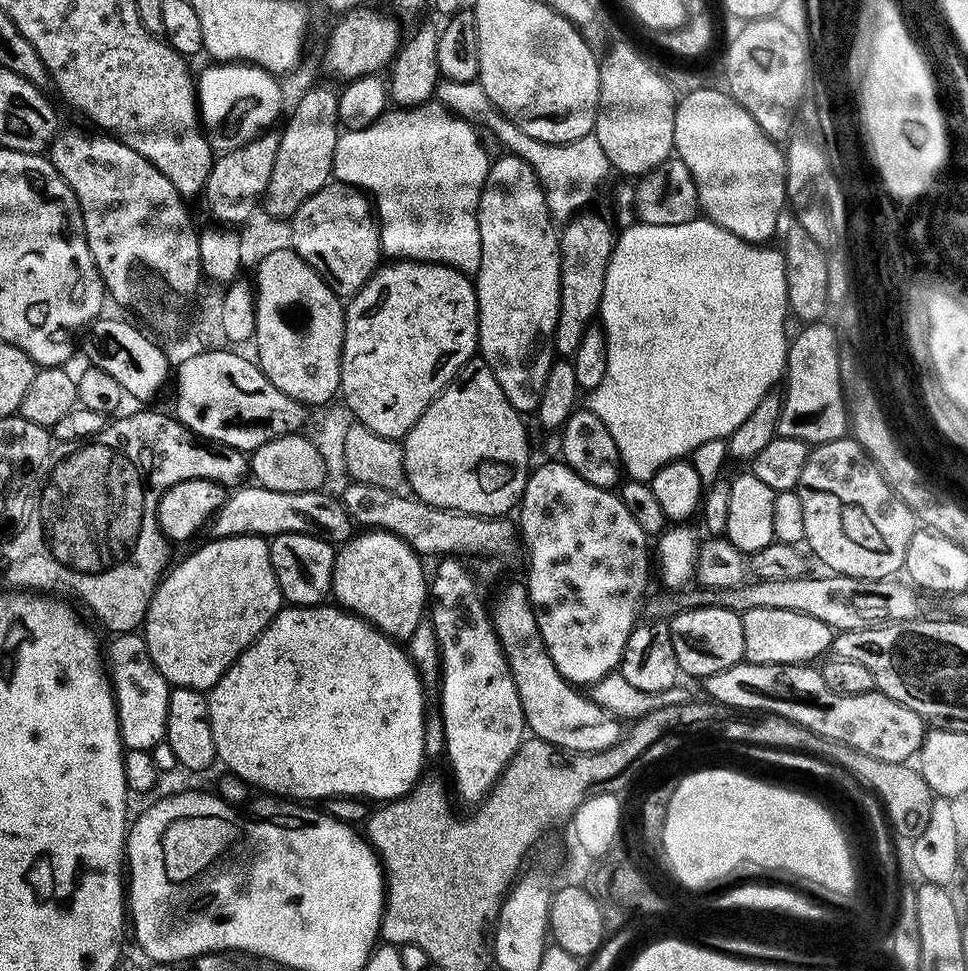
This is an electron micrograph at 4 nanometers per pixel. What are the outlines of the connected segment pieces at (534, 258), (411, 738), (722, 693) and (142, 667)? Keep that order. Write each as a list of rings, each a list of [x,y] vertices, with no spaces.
[[[500,155],[504,156],[491,161],[482,197],[486,208],[496,212],[496,244],[484,243],[480,269],[474,273],[480,335],[478,352],[490,370],[494,370],[494,378],[498,378],[498,386],[502,386],[502,394],[506,394],[510,406],[521,414],[532,414],[542,398],[542,390],[546,390],[546,378],[554,360],[552,335],[560,309],[560,237],[544,200],[544,188],[532,167],[521,156]]]
[[[284,606],[273,620],[268,623],[266,630],[260,635],[255,642],[247,648],[247,650],[231,664],[226,670],[226,674],[222,674],[220,681],[214,685],[207,693],[208,709],[210,710],[210,730],[214,734],[214,746],[219,763],[225,764],[224,768],[235,776],[240,776],[253,789],[263,790],[265,793],[271,794],[277,798],[287,798],[293,802],[323,802],[332,796],[355,796],[361,800],[369,802],[387,802],[396,800],[399,796],[406,796],[413,788],[416,787],[421,779],[420,771],[424,768],[424,744],[426,745],[426,719],[424,720],[424,684],[419,672],[416,671],[415,664],[412,663],[411,656],[397,641],[393,640],[384,632],[380,632],[373,624],[366,622],[361,616],[355,616],[353,612],[346,612],[339,606]]]
[[[741,662],[718,674],[703,677],[709,701],[735,708],[744,714],[779,716],[789,725],[808,728],[824,738],[834,738],[862,754],[882,762],[902,764],[917,755],[924,741],[926,722],[910,706],[894,702],[881,692],[838,694],[826,686],[820,668],[806,664],[749,664]]]
[[[122,632],[106,644],[106,671],[112,681],[112,696],[116,700],[116,722],[120,728],[120,742],[125,749],[151,752],[158,742],[166,739],[166,714],[170,706],[170,685],[154,666],[150,650],[146,650],[143,635]]]

